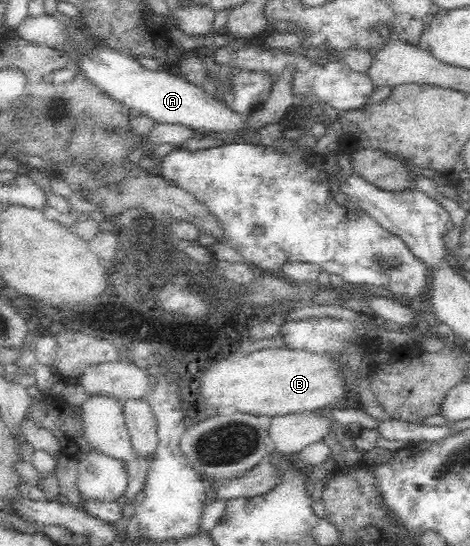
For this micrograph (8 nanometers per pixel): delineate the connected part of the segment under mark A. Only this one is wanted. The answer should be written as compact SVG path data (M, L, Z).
M111 48L89 52L79 58L88 79L101 87L117 103L129 109L138 110L157 121L157 124L177 124L191 130L211 130L212 132L243 132L249 118L231 113L223 103L205 94L198 86L178 77L172 69L149 70L129 55Z

